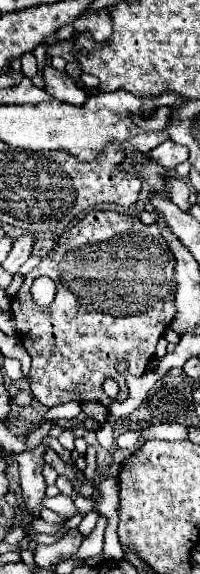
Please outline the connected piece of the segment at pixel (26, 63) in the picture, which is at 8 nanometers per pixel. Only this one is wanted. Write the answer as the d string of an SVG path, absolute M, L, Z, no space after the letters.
M25 53L20 57L21 69L23 74L32 79L37 73L37 60L34 55L30 53Z

